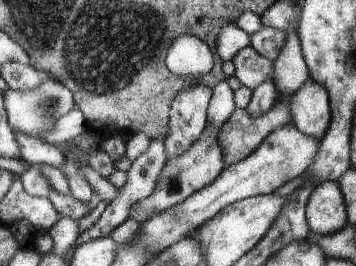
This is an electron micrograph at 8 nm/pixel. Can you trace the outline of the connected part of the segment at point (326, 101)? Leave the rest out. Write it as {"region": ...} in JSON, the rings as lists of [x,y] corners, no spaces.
{"region":[[[306,81],[292,95],[290,111],[294,117],[292,123],[300,133],[314,137],[316,141],[322,141],[322,137],[326,135],[330,127],[330,119],[332,119],[330,97],[322,85],[314,81]]]}

